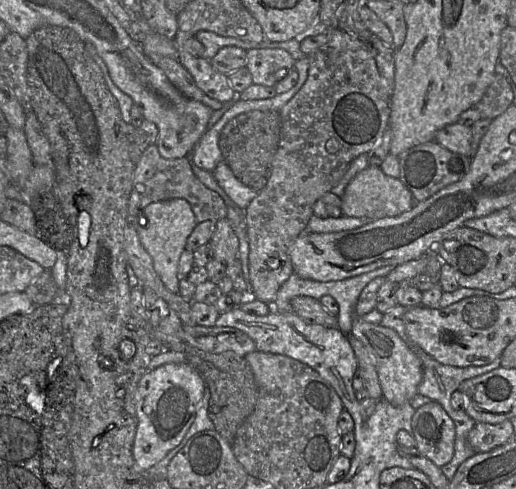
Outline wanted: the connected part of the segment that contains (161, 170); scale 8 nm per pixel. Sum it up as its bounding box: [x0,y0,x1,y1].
[127,145,227,223]

